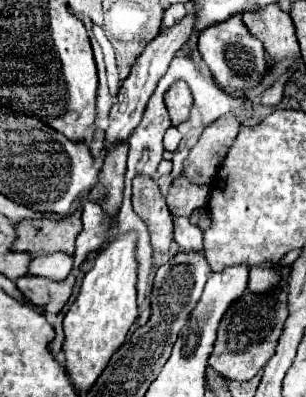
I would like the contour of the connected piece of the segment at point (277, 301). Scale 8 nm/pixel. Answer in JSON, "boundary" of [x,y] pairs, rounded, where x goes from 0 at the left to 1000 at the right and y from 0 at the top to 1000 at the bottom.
{"boundary":[[[922,703],[908,723],[869,738],[817,738],[817,733],[797,738],[732,788],[712,819],[712,849],[699,864],[699,884],[680,904],[680,919],[699,924],[739,955],[765,960],[824,955],[895,894],[935,804],[941,804],[941,703]]]}

